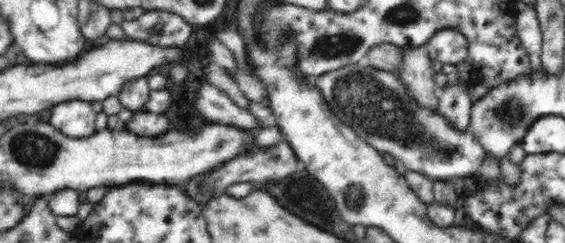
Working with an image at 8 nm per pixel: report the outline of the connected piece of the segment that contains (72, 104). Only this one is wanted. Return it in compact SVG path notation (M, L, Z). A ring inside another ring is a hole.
M83 100L64 101L52 106L47 123L69 139L86 139L98 131L92 102Z

